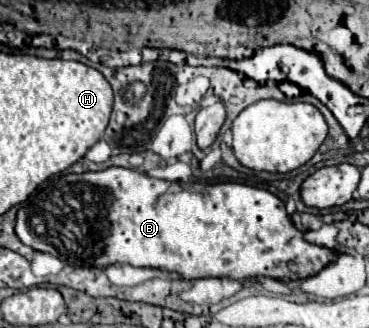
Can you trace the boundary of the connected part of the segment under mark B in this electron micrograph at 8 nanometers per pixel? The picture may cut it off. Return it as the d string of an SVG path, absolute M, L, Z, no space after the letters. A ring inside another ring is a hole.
M106 168L100 172L82 172L82 174L66 174L66 176L54 176L50 180L46 180L36 194L32 194L32 198L28 198L28 202L24 206L18 208L18 216L16 216L16 234L18 238L26 244L32 246L38 252L48 252L56 258L60 258L66 264L80 264L80 266L90 266L90 268L108 268L114 264L130 264L134 268L154 268L154 270L164 270L164 272L178 272L184 280L194 280L194 278L230 278L230 280L238 280L238 282L248 282L252 278L264 276L264 278L276 278L276 280L304 280L310 278L314 274L318 274L324 266L328 266L330 262L334 262L338 258L338 252L326 248L326 246L318 246L318 244L310 244L304 238L304 232L298 230L292 222L292 218L286 214L284 202L270 194L268 190L260 190L260 188L252 188L246 184L236 184L236 182L220 182L220 184L202 184L202 182L166 182L166 180L158 180L158 178L150 178L148 174L140 174L138 170L132 168Z

